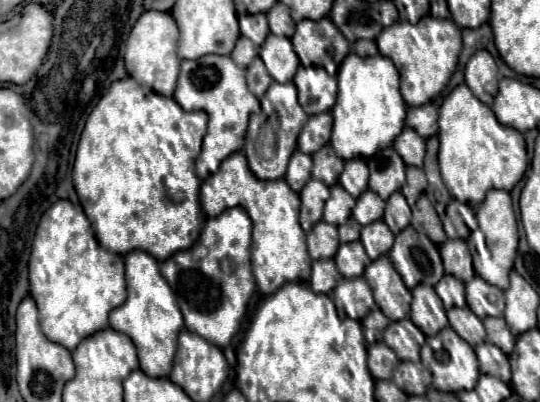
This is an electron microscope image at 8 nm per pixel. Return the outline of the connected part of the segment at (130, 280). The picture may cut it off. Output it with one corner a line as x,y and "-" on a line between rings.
133,250
125,256
125,280
127,280
127,300
123,306
109,314
109,324
113,330
127,334
139,356
141,370
151,378
167,378
173,366
173,356
177,350
177,334
183,328
183,316
177,306
173,290
159,274
159,264
151,254
143,250

